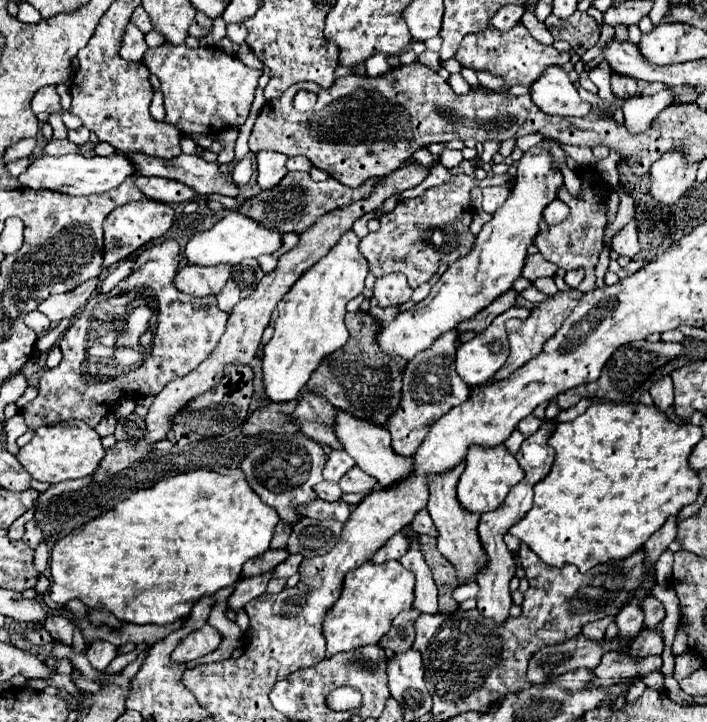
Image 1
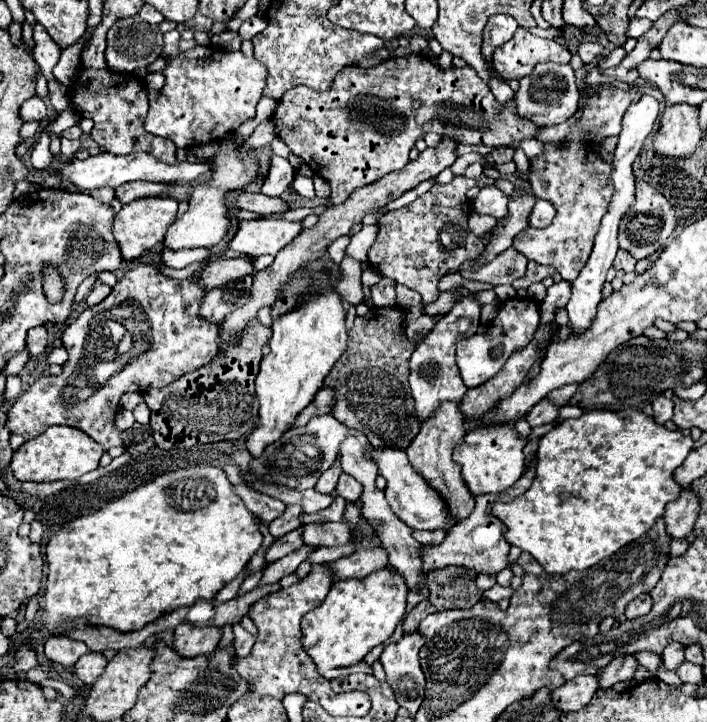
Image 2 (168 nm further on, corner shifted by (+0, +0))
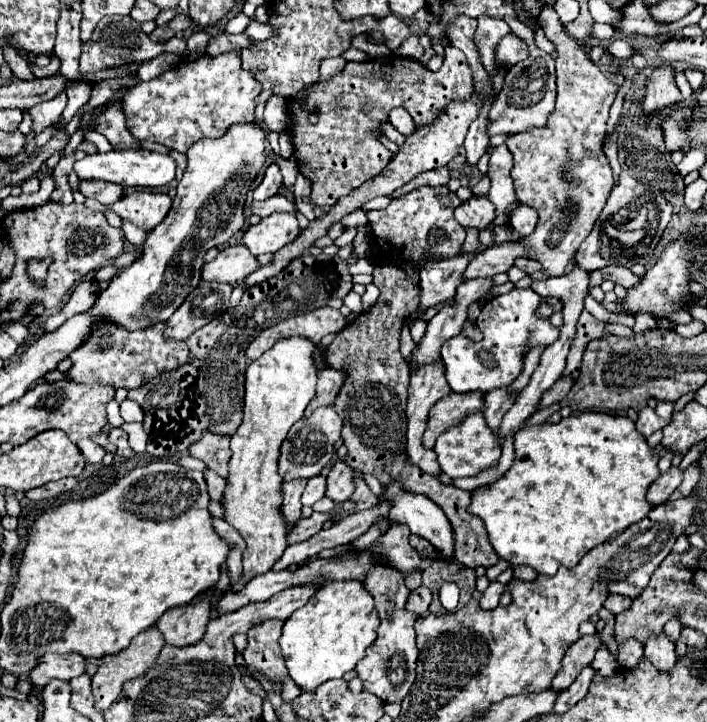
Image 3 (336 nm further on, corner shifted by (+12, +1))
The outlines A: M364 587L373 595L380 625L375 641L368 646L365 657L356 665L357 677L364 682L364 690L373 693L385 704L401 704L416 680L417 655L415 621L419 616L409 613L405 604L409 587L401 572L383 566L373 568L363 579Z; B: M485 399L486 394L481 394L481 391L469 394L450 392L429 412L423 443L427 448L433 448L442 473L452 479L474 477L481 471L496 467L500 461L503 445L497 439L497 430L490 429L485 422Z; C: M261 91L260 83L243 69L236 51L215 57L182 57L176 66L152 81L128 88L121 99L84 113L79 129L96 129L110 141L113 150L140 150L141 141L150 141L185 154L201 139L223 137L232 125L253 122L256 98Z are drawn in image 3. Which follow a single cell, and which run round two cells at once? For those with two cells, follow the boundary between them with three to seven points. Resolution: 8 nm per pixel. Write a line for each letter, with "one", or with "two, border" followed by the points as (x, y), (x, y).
A: one
B: two, border (482, 412), (473, 412), (448, 428), (434, 442), (433, 447)
C: two, border (121, 99), (120, 105), (124, 115), (125, 126), (140, 141)

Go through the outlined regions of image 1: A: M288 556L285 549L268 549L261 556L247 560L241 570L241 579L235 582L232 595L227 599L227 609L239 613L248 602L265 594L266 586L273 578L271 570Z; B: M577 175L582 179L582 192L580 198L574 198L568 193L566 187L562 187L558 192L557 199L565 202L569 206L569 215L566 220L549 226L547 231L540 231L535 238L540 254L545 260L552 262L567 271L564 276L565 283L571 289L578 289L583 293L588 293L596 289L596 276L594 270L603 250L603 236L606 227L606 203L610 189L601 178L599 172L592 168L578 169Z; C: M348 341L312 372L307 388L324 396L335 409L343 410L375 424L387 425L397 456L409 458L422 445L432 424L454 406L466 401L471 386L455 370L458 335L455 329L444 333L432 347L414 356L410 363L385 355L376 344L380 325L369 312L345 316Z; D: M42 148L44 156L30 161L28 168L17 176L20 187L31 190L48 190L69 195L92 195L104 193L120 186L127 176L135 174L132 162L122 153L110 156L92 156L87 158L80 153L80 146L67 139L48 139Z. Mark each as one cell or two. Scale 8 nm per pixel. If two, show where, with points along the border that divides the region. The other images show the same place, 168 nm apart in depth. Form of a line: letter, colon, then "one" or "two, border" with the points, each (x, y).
A: two, border (270, 571), (252, 577), (241, 577)
B: two, border (567, 271), (576, 267), (583, 269), (584, 277), (577, 286), (578, 288)
C: two, border (406, 364), (402, 369), (399, 402), (387, 417), (386, 424)
D: two, border (79, 153), (67, 153), (59, 156), (44, 155)

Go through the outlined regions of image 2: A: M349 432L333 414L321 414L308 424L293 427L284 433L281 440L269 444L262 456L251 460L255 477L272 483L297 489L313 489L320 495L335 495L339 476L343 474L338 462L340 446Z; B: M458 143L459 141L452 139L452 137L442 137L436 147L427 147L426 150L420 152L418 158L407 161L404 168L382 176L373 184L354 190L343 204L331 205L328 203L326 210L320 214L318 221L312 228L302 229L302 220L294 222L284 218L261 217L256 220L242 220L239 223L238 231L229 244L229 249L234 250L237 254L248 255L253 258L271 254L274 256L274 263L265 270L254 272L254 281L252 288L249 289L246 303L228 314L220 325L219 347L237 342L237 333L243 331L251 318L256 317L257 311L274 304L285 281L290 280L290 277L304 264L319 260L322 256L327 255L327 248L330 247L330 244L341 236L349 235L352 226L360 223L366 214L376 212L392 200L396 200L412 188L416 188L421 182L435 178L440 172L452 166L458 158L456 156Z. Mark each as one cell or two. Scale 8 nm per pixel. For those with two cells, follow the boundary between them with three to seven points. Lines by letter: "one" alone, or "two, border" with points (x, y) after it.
A: two, border (337, 462), (319, 476), (313, 485), (313, 489)
B: two, border (303, 229), (288, 243), (274, 257)

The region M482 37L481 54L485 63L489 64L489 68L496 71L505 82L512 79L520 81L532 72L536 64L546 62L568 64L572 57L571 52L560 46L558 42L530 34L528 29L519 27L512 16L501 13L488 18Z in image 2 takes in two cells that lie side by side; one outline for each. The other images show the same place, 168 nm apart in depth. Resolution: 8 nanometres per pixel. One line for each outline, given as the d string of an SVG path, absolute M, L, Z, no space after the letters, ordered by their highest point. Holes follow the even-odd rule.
M498 13L488 18L482 34L481 54L485 63L489 64L489 68L493 69L492 58L496 48L508 42L517 28L518 23L510 15Z
M517 28L508 42L496 48L492 58L493 70L503 81L521 80L536 64L554 62L568 64L572 54L558 42L539 38L530 34L528 29Z

